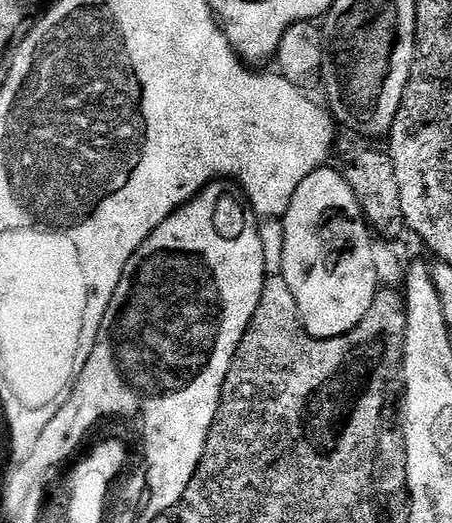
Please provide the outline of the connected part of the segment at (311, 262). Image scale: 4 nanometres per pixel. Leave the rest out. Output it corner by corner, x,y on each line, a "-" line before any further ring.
331,168
313,171
313,175
302,181
301,187
297,187
297,195
293,195
293,203
289,203
289,211
281,218
285,231
281,275
285,283
289,283
289,291
293,291
293,299
297,299
304,329
309,335
321,339
340,337
353,331
353,327
365,319
365,311
369,311
381,285
373,263
373,233
363,215
363,208
342,172

